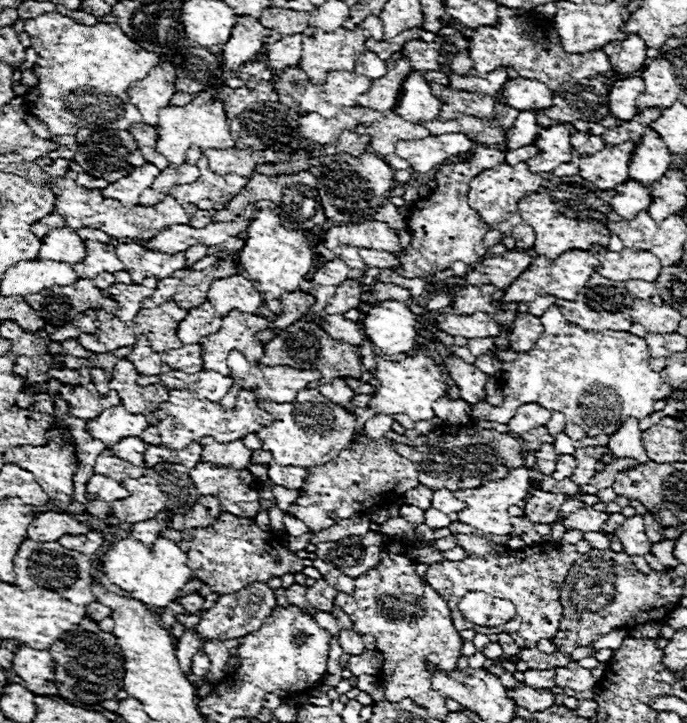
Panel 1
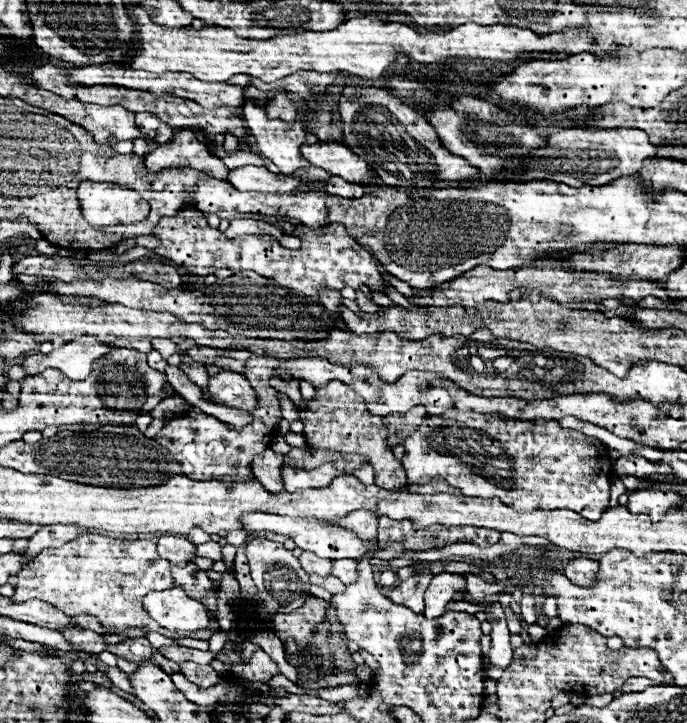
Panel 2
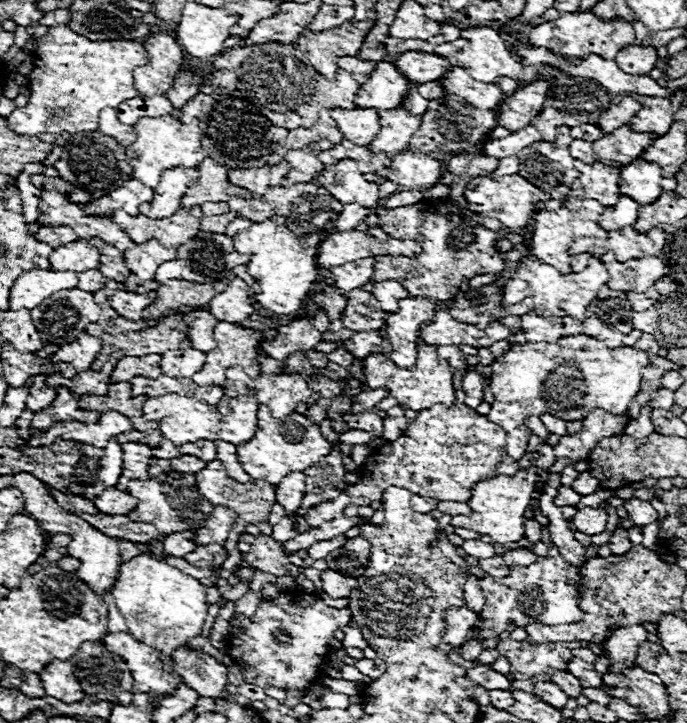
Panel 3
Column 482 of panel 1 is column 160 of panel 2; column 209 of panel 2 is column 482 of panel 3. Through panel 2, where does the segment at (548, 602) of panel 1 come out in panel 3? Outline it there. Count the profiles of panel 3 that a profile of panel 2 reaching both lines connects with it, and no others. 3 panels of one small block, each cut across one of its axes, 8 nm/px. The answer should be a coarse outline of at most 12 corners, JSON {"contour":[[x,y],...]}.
{"contour":[[538,556],[508,576],[480,578],[494,638],[526,624],[572,624],[578,568]]}

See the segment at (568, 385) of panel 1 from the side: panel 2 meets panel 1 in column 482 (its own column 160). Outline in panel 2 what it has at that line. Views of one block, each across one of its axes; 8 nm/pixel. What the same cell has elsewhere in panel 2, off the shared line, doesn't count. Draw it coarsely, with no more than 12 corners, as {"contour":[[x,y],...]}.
{"contour":[[182,396],[156,404],[150,416],[160,420],[180,418],[188,412]]}

